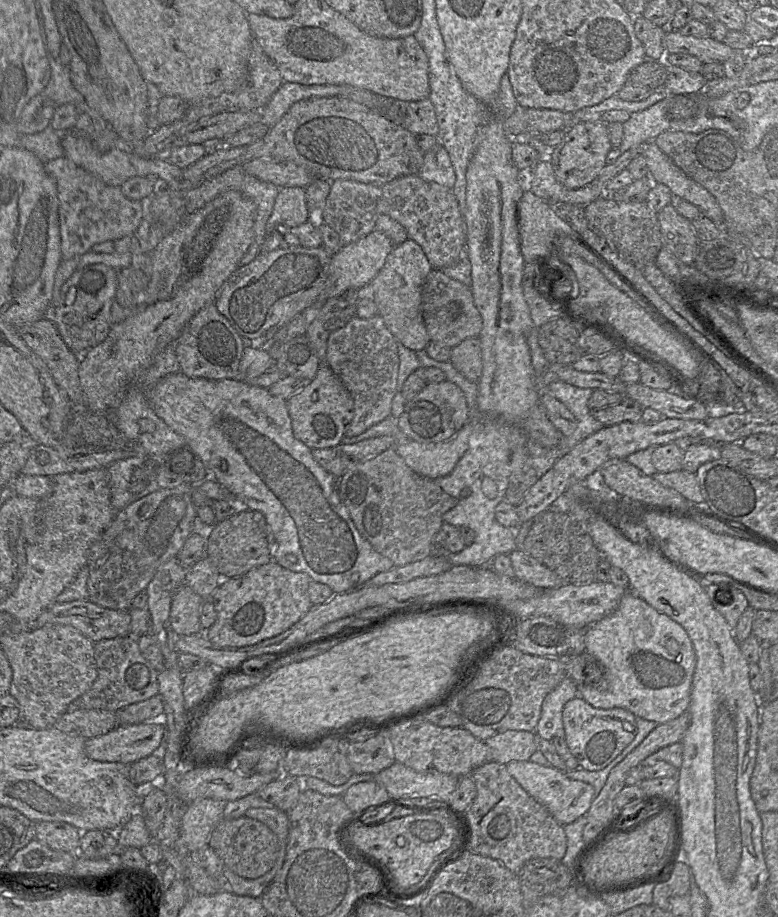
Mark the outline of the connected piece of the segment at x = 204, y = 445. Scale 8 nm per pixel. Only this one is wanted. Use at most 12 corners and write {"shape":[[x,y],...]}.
{"shape":[[240,379],[147,397],[271,559],[334,594],[394,567],[286,400]]}

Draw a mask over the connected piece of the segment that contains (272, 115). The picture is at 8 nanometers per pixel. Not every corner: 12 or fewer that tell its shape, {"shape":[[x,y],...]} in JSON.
{"shape":[[283,82],[261,109],[261,123],[273,126],[298,101],[335,97],[337,85]]}

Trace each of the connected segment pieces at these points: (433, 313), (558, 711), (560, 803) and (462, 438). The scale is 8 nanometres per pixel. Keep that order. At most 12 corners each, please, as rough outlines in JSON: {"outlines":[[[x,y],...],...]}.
{"outlines":[[[433,269],[421,290],[430,341],[478,337],[471,288]],[[563,679],[543,700],[535,733],[546,740],[564,737],[562,712],[578,695]],[[553,766],[506,767],[561,825],[586,815],[595,789]],[[469,420],[450,439],[410,440],[396,452],[417,474],[450,474],[468,449]]]}

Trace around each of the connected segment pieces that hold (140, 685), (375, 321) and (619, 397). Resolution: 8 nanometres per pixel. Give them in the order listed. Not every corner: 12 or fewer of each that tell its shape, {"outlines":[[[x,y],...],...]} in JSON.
{"outlines":[[[135,637],[95,642],[82,709],[116,711],[159,693]],[[381,316],[330,332],[325,362],[353,399],[345,436],[391,415],[397,340]],[[594,390],[591,415],[605,427],[641,421],[623,393]]]}

